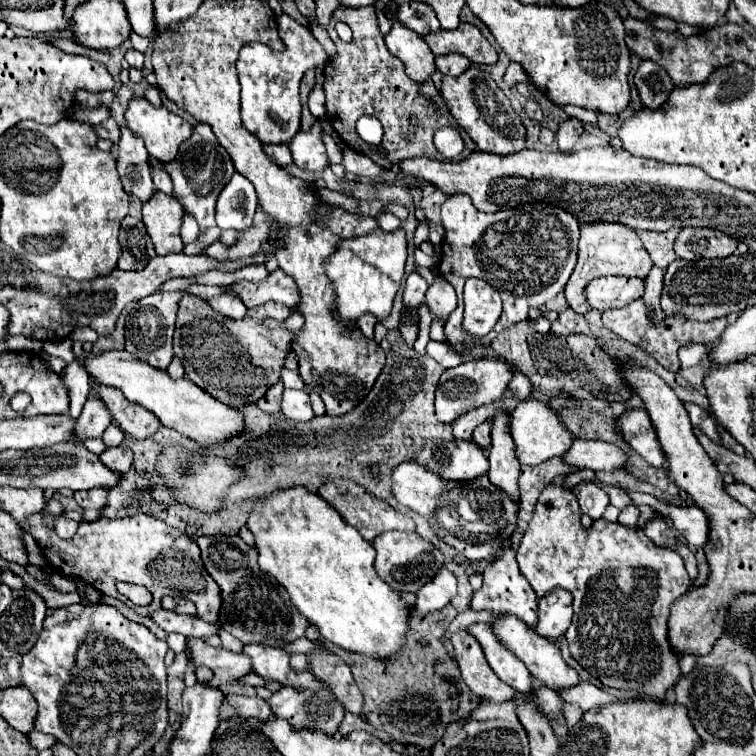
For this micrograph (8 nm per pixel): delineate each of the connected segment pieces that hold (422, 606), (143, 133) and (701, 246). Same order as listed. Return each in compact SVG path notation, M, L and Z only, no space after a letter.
M442 568L430 582L424 584L424 588L418 592L416 602L418 616L442 610L456 596L456 582L456 576L448 568Z
M134 98L128 102L124 118L130 132L142 138L150 156L162 164L174 160L178 146L192 134L192 126L188 122L164 106L154 108L146 98Z
M684 228L676 242L674 252L682 260L698 258L726 258L736 252L736 240L712 228Z

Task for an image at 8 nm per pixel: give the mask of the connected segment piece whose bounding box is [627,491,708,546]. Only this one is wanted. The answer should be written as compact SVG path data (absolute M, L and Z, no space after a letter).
M631 492L627 494L635 505L648 504L663 517L670 517L672 523L692 546L704 546L708 542L708 516L698 506L667 506L650 494Z

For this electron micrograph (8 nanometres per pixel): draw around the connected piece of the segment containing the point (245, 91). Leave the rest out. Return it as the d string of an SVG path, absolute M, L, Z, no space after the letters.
M282 13L277 18L279 36L286 48L274 52L262 42L248 42L236 62L241 86L240 105L244 126L264 144L288 144L300 130L300 80L306 70L326 66L328 54L310 30Z

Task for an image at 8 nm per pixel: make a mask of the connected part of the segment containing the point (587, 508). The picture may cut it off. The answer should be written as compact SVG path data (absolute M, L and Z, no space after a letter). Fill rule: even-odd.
M590 480L580 482L580 484L574 488L574 494L576 494L578 502L580 502L582 512L588 514L592 520L602 518L606 506L610 504L608 494L606 494L602 488L598 488L594 482L590 482Z

